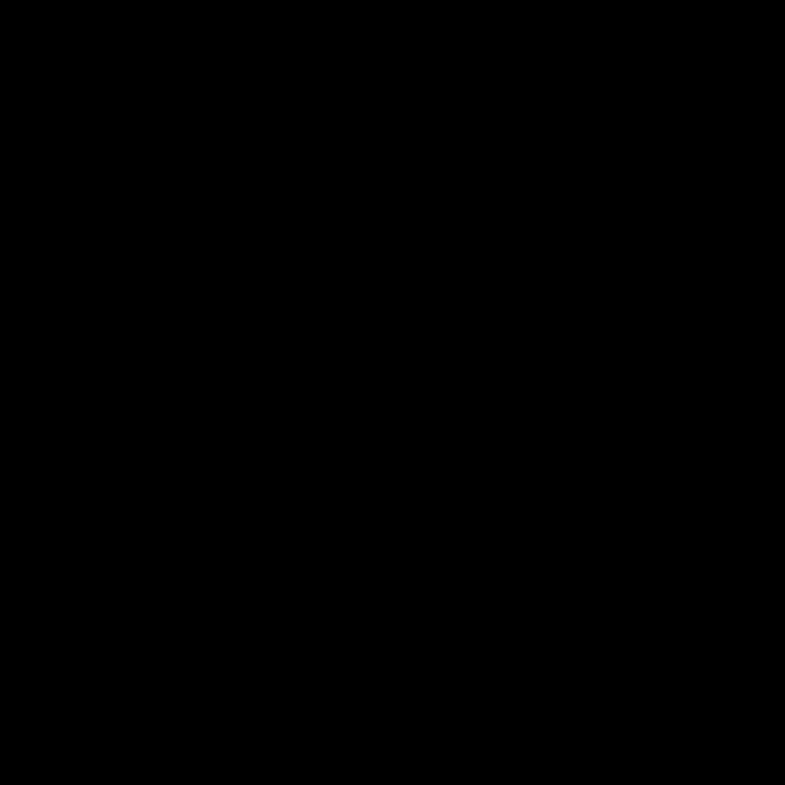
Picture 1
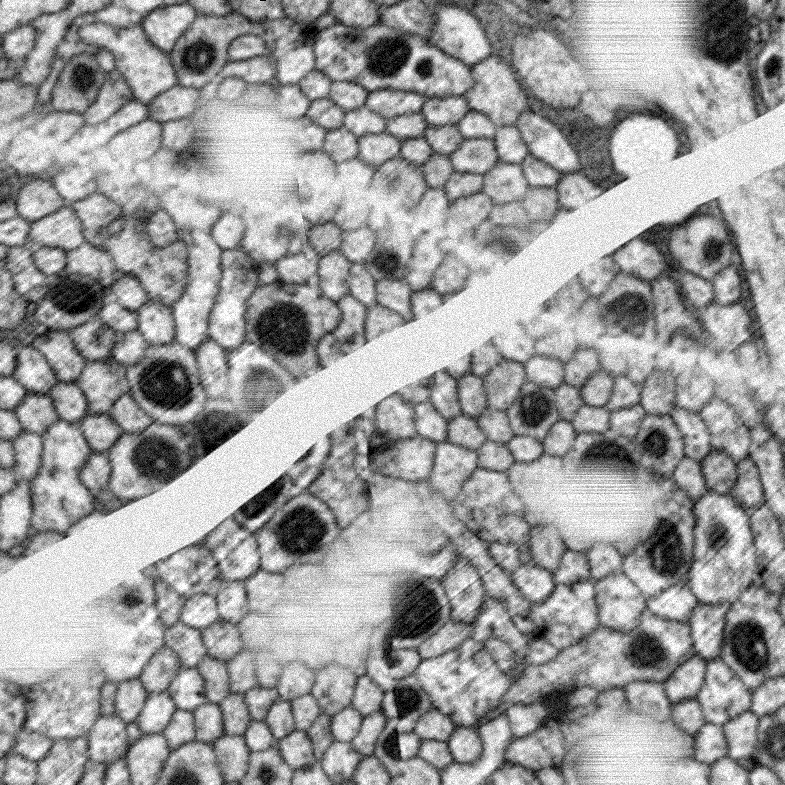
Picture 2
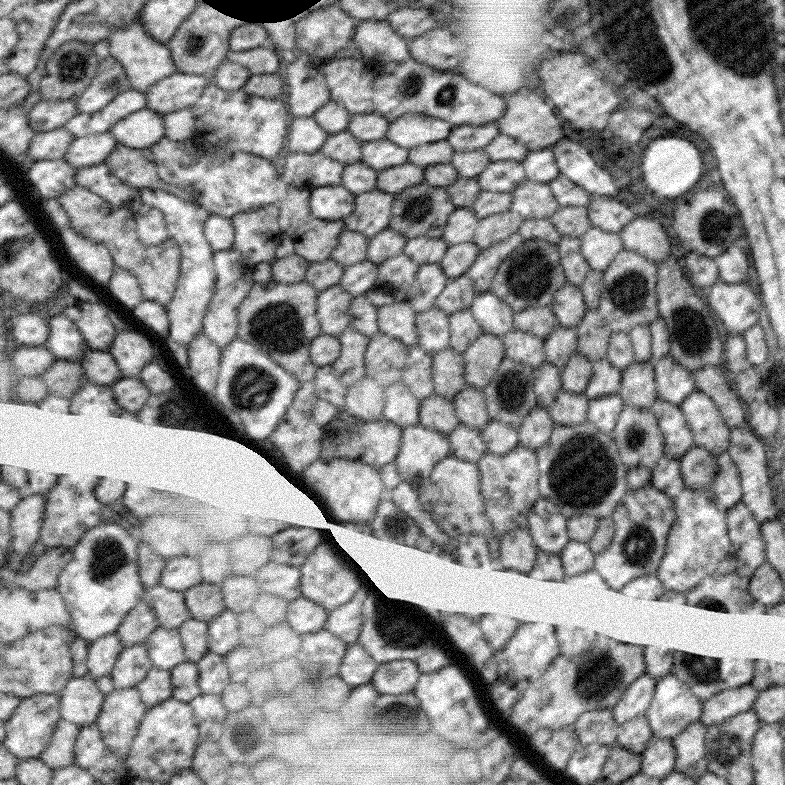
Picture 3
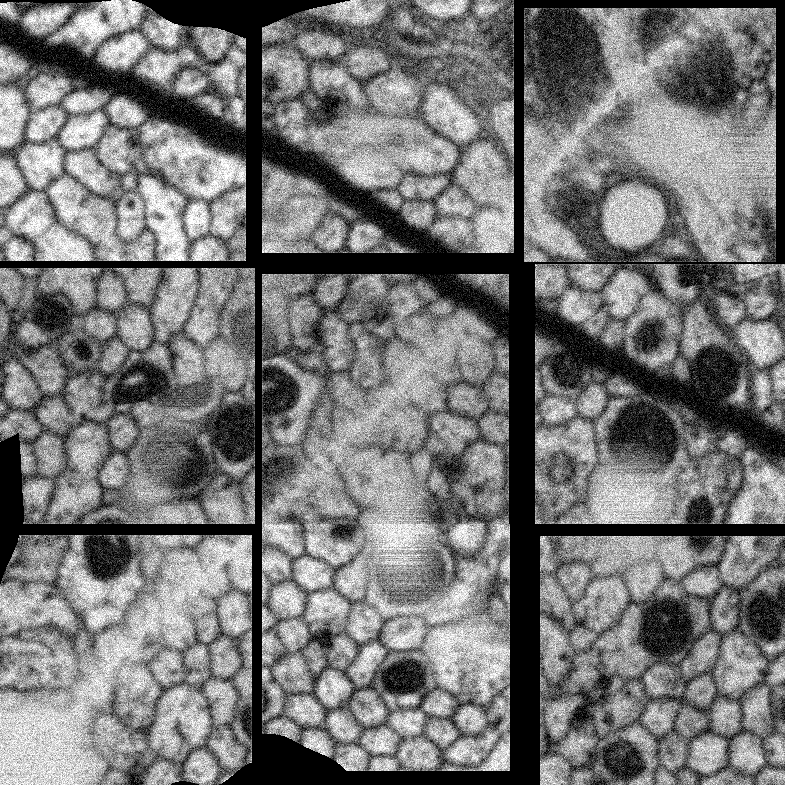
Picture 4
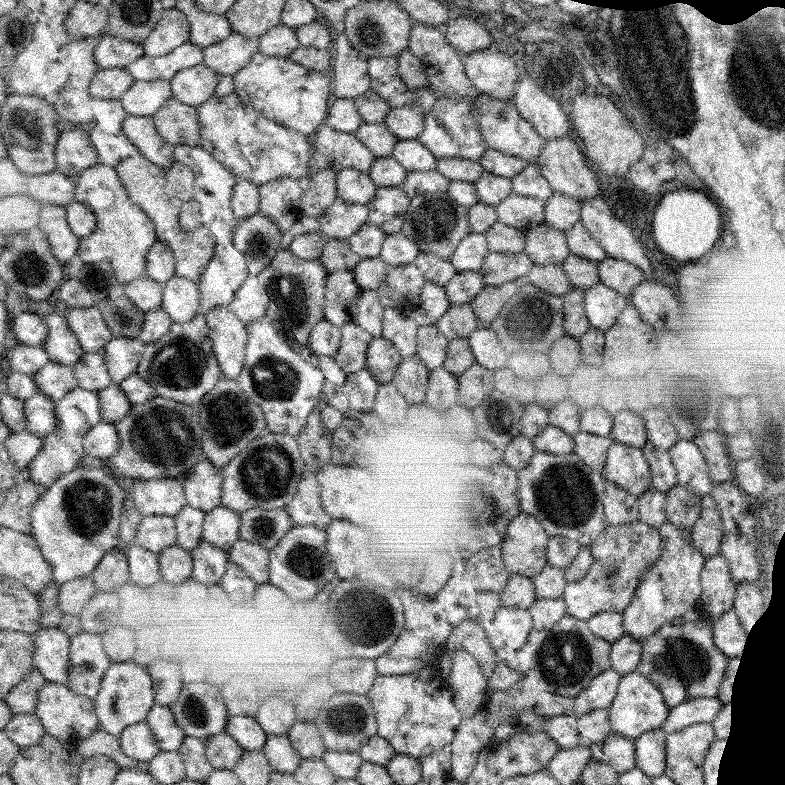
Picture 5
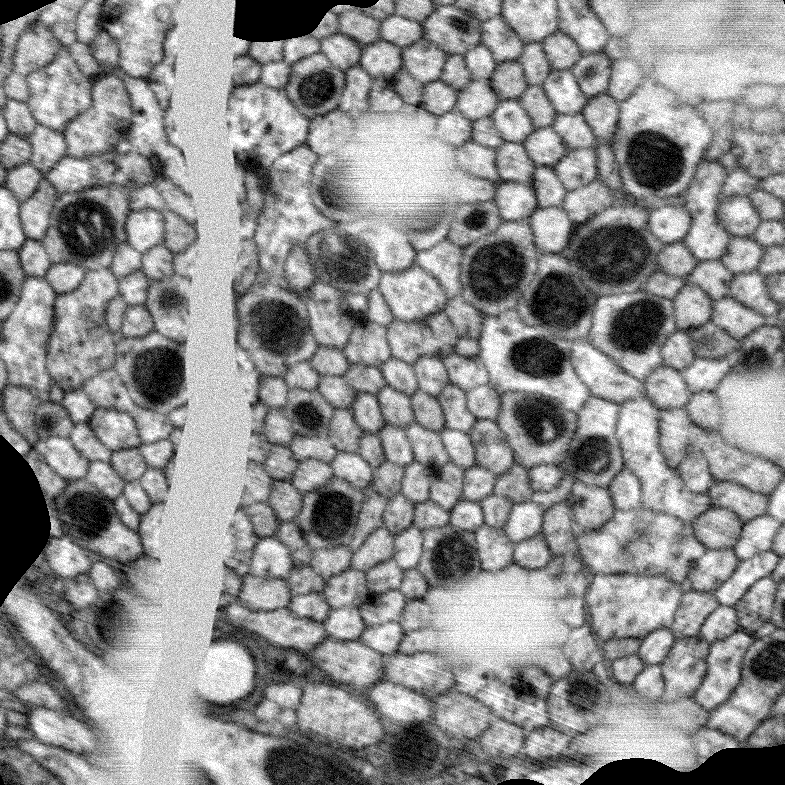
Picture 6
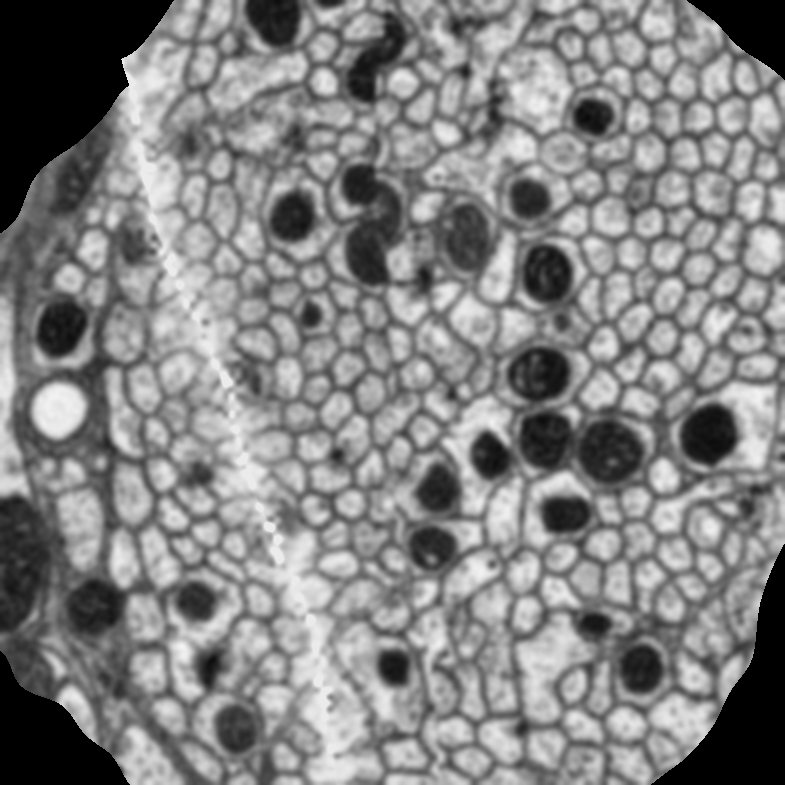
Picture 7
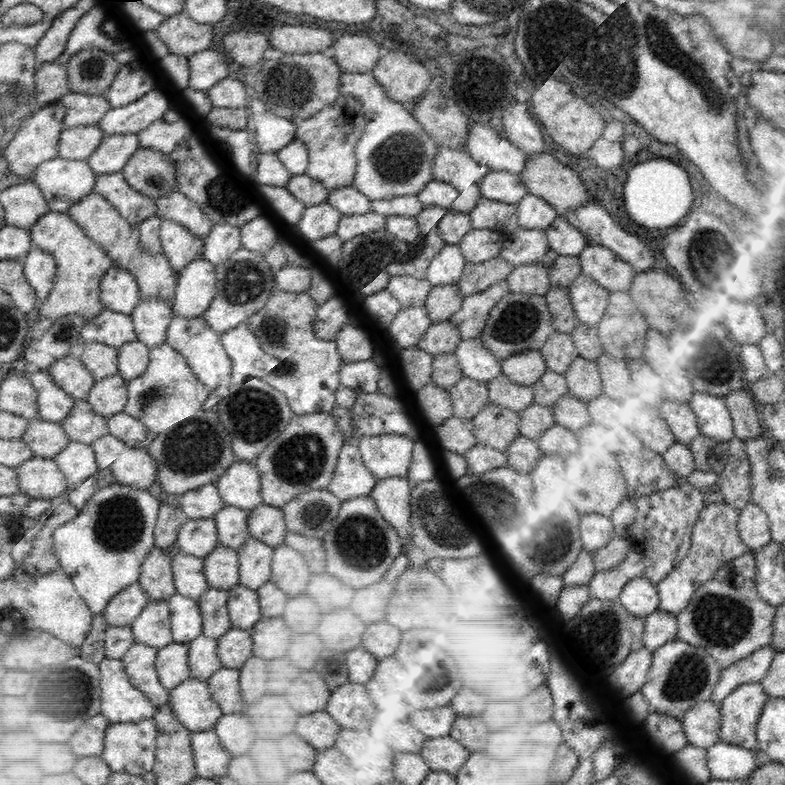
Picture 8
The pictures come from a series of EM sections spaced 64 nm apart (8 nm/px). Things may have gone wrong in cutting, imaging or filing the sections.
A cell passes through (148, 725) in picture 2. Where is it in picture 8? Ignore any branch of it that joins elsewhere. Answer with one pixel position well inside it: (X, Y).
(153, 626)

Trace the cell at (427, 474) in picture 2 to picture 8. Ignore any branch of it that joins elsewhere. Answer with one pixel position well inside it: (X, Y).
(375, 414)

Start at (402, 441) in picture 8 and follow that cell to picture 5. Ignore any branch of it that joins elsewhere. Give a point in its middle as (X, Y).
(350, 493)

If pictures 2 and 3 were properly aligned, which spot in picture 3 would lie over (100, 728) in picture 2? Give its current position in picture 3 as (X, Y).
(69, 686)

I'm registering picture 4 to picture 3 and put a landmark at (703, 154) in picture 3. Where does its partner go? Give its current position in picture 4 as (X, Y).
(667, 202)

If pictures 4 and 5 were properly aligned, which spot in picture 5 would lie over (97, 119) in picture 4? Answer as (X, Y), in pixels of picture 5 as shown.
(158, 89)

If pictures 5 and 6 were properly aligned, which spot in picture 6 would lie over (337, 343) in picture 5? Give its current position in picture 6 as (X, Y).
(471, 406)

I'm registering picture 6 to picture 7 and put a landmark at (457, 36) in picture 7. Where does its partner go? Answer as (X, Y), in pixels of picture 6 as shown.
(125, 158)

